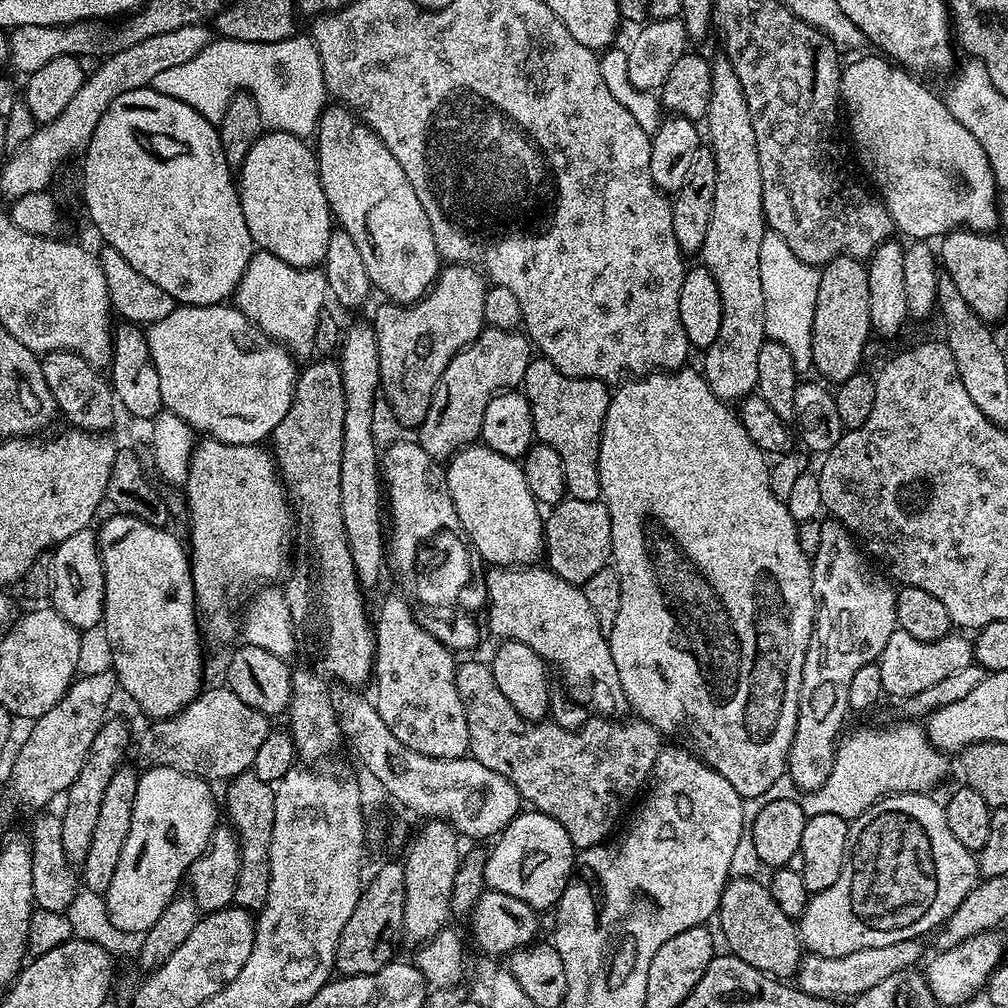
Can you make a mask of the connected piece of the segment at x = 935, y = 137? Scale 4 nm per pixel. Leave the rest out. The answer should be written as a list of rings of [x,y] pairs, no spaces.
[[[871,54],[872,56],[864,56],[861,60],[856,60],[853,64],[845,63],[840,74],[840,98],[842,101],[843,111],[846,113],[846,128],[852,131],[852,144],[856,147],[856,156],[860,159],[860,164],[864,167],[864,172],[870,179],[876,183],[875,191],[881,200],[884,201],[884,208],[890,214],[893,225],[897,229],[900,228],[906,235],[910,236],[913,241],[931,241],[931,236],[935,238],[943,238],[949,232],[957,230],[967,230],[970,232],[982,232],[992,234],[997,231],[1000,222],[1000,210],[998,207],[998,185],[995,176],[991,170],[991,164],[986,158],[986,150],[982,150],[982,146],[978,146],[978,138],[974,138],[974,134],[970,134],[970,130],[966,130],[966,126],[962,126],[962,122],[958,122],[954,118],[954,114],[950,114],[950,110],[944,105],[943,99],[939,95],[936,96],[923,84],[923,79],[917,78],[913,73],[897,66],[893,61],[885,58],[880,54]]]

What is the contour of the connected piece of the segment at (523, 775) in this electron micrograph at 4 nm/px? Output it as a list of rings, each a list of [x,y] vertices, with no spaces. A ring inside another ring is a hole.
[[[461,659],[456,665],[455,682],[462,710],[466,710],[471,759],[502,774],[518,790],[521,801],[529,800],[535,811],[560,823],[577,849],[607,841],[620,811],[641,795],[649,779],[662,747],[656,728],[639,718],[623,722],[590,718],[578,731],[571,732],[551,722],[522,720],[498,690],[485,661]]]

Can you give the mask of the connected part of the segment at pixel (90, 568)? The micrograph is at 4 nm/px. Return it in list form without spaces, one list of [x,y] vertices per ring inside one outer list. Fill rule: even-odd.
[[[91,527],[70,534],[52,552],[54,558],[54,586],[50,597],[51,607],[66,622],[87,630],[104,619],[104,567],[100,557],[98,536]]]

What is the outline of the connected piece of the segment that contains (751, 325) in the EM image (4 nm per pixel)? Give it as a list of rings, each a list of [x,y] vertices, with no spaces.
[[[720,54],[717,60],[711,61],[712,65],[712,85],[710,86],[710,106],[706,117],[706,125],[708,124],[708,132],[706,128],[706,144],[711,148],[714,154],[714,164],[717,167],[715,175],[715,195],[713,209],[710,210],[709,229],[706,230],[706,238],[702,249],[703,267],[707,268],[708,273],[714,278],[714,282],[718,282],[718,290],[722,294],[722,326],[718,326],[718,338],[714,338],[714,342],[703,353],[704,368],[702,367],[702,375],[708,381],[708,385],[714,390],[714,394],[719,400],[725,402],[736,402],[741,398],[749,395],[755,389],[758,382],[758,354],[762,350],[766,339],[764,331],[764,307],[766,306],[766,298],[762,298],[762,274],[760,273],[760,247],[762,246],[762,238],[766,231],[764,222],[764,207],[762,206],[762,166],[758,162],[758,142],[754,138],[754,126],[750,118],[750,110],[746,106],[746,98],[742,90],[742,82],[738,78],[738,74],[734,70],[734,66],[728,61],[727,55]]]

